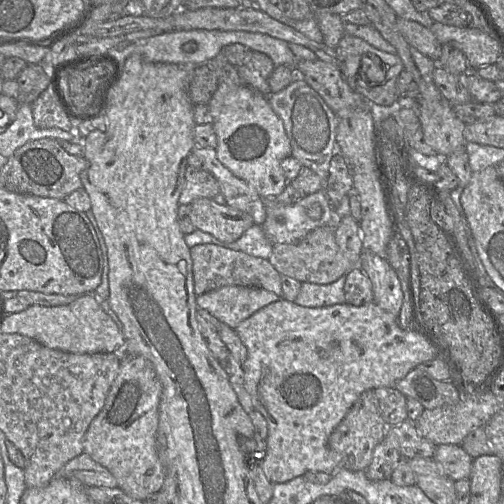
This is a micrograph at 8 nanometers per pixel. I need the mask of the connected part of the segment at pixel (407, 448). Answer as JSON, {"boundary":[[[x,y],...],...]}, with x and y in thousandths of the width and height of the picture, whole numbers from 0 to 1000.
{"boundary":[[[812,833],[788,845],[768,847],[762,869],[792,893],[802,911],[859,909],[867,885],[835,865],[821,837]]]}

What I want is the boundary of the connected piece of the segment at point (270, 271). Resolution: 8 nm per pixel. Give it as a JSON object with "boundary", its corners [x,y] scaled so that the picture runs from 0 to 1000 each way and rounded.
{"boundary":[[[429,484],[387,486],[377,492],[377,506],[389,587],[442,567],[482,567],[522,571],[560,591],[558,544],[530,514]]]}

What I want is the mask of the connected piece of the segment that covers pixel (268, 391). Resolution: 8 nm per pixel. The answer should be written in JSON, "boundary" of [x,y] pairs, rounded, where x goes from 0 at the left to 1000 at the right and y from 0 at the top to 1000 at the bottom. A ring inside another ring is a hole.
{"boundary":[[[554,593],[480,637],[466,651],[466,659],[490,690],[490,710],[480,722],[486,770],[498,788],[504,813],[512,815],[530,839],[532,865],[528,871],[528,897],[518,927],[532,952],[542,960],[571,956],[587,946],[601,944],[609,937],[659,940],[673,919],[669,915],[669,903],[657,897],[651,887],[651,869],[665,847],[688,823],[714,784],[726,774],[742,774],[758,768],[782,770],[784,758],[802,750],[817,732],[863,710],[863,694],[843,671],[815,651],[808,655],[794,651],[788,631],[756,613],[742,597],[718,607],[681,601],[617,611],[595,607],[565,593]]]}

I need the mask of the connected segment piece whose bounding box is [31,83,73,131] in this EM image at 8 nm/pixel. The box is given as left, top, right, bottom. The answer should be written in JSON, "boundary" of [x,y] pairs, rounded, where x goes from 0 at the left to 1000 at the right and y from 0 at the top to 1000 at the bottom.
{"boundary":[[[103,171],[95,173],[62,206],[67,246],[79,256],[117,254],[139,260],[145,246],[119,210]]]}

